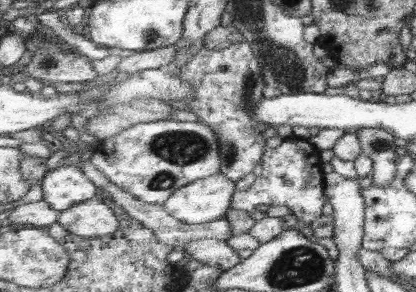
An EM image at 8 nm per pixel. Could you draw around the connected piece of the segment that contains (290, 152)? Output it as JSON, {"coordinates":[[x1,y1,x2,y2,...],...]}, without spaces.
{"coordinates":[[291,136,285,138,280,145,267,148,262,156,261,174,244,192,235,192,232,209,253,211,259,205,285,205,292,211,301,225,311,225,319,220,325,212,327,168,321,162,320,150,307,139]]}

